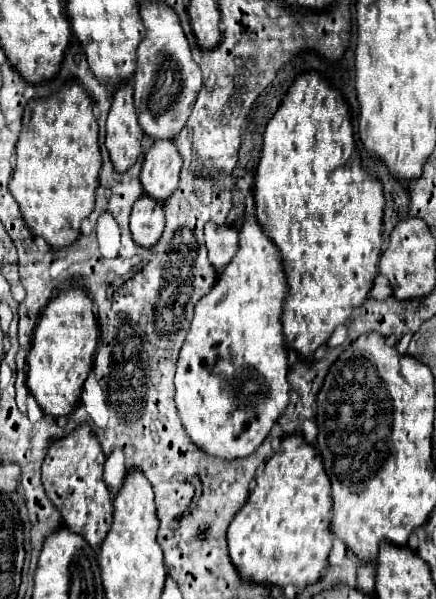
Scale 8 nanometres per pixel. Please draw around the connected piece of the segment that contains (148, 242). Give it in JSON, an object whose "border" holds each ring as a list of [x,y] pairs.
{"border":[[[147,195],[139,197],[133,205],[129,221],[133,241],[141,247],[153,247],[161,239],[163,225],[165,225],[163,205]]]}

